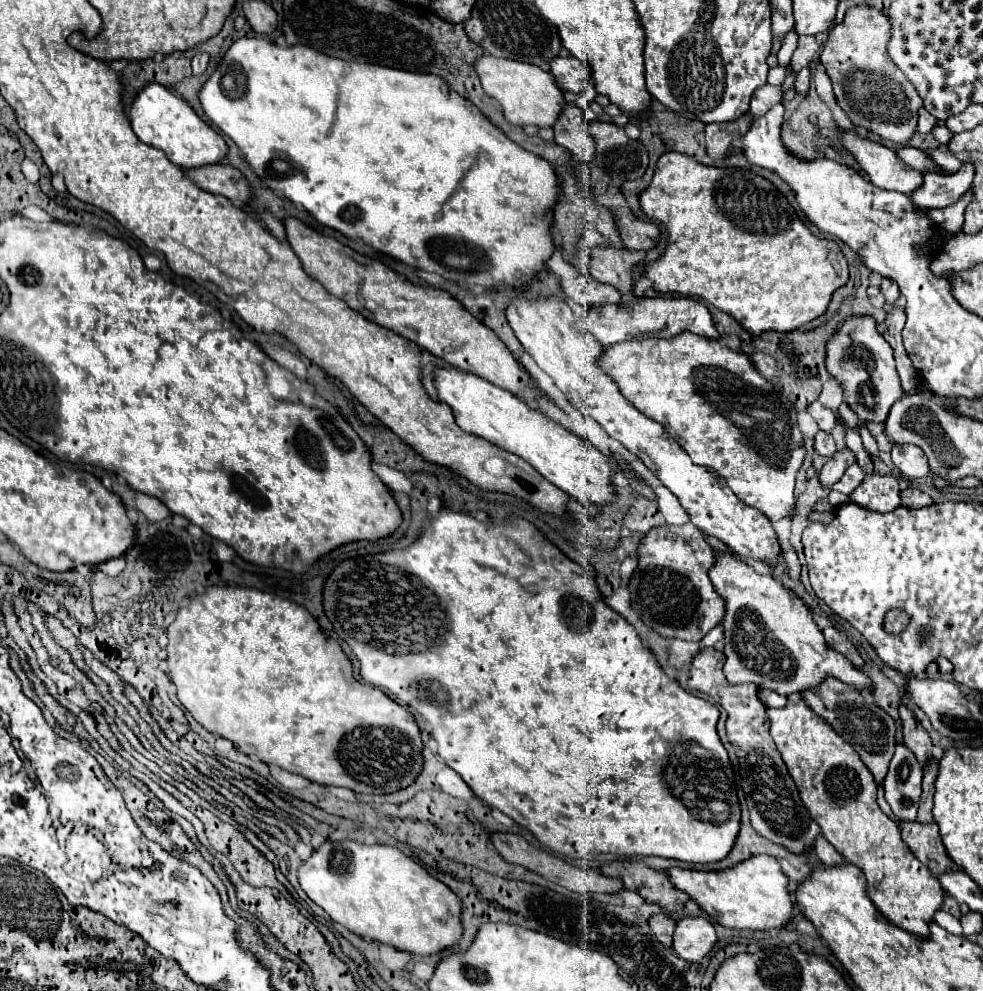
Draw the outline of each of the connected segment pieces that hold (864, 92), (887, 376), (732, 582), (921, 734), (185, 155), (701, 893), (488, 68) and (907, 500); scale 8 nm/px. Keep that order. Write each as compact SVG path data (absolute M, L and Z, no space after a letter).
M857 5L847 9L845 19L831 29L821 51L821 63L833 83L833 93L839 107L855 125L861 125L879 137L895 143L907 143L917 131L919 109L923 99L905 73L897 69L887 53L891 39L889 17L873 7Z
M851 317L839 327L827 343L827 371L841 383L843 399L861 419L883 423L891 405L903 397L893 349L879 335L873 317Z
M723 553L715 559L709 577L725 599L725 677L729 683L755 683L785 697L813 689L827 677L835 677L857 691L873 689L873 681L863 671L855 669L841 653L829 649L809 607L791 589L731 555Z
M905 705L899 707L899 715L903 719L903 737L905 737L905 745L917 755L917 759L921 761L921 765L925 767L929 753L933 751L933 743L927 735L927 731L923 729L923 725L915 719L913 711L907 709Z
M149 83L133 101L129 119L133 125L135 135L139 141L161 149L175 165L183 169L191 167L203 167L203 165L215 165L221 163L221 159L227 155L227 143L219 133L215 133L201 117L189 107L185 99L169 91L167 87L159 83Z
M757 855L727 871L691 871L691 869L669 869L669 879L693 901L701 905L719 925L729 929L753 929L769 931L781 929L791 921L793 901L787 891L789 879L783 873L775 857Z
M485 55L477 63L477 73L481 77L483 89L501 103L505 119L511 125L551 127L559 119L563 107L567 105L561 87L555 83L555 77L537 65L509 59L495 59Z
M907 487L905 491L901 491L901 505L905 505L905 507L927 507L933 503L935 503L935 499L931 499L917 487Z

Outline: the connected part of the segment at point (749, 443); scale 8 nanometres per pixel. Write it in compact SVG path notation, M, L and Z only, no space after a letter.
M683 331L671 339L649 337L611 345L605 349L599 365L615 379L621 393L641 413L659 421L667 429L695 465L715 469L743 503L759 509L769 517L769 521L791 515L791 507L795 505L793 489L797 471L805 461L805 445L797 423L797 411L791 403L775 401L773 393L777 393L777 387L757 371L745 353L723 347L717 339Z

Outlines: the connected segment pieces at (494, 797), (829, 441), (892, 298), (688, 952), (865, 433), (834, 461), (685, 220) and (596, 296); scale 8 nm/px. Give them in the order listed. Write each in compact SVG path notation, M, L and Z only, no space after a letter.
M447 507L441 509L439 517L435 517L431 521L431 529L425 531L411 547L403 549L403 551L389 551L389 553L381 553L381 555L367 555L367 557L357 557L357 559L349 559L345 563L341 563L333 573L331 577L327 579L325 583L325 589L323 589L323 595L325 595L325 613L329 617L329 621L333 623L335 627L335 633L345 639L349 643L349 647L353 649L353 653L357 655L357 659L361 661L361 677L375 685L375 687L381 687L381 689L387 689L391 691L397 699L401 699L405 705L413 707L417 713L421 713L431 725L433 725L433 739L439 743L439 755L445 759L445 763L455 769L463 781L471 787L471 791L483 799L489 807L495 807L499 809L501 813L505 813L507 817L511 817L513 821L517 821L521 827L525 827L527 831L531 831L539 843L555 853L561 853L565 857L573 857L573 859L587 859L587 857L593 857L593 855L599 855L599 853L611 853L611 855L619 855L619 857L647 857L647 855L655 855L655 857L667 857L667 859L679 859L679 861L685 861L685 863L715 863L715 861L721 861L729 855L729 851L733 849L735 845L735 839L737 839L737 833L739 833L739 825L741 825L741 807L739 807L739 799L737 799L737 789L733 787L733 767L731 767L731 761L729 761L729 755L727 755L727 749L723 747L719 735L717 735L717 721L719 721L719 709L711 703L711 701L705 701L705 699L699 699L691 693L687 693L677 681L671 681L667 677L667 673L659 667L655 655L643 647L643 641L641 637L637 635L635 627L629 625L617 611L613 611L611 607L605 605L605 601L601 599L599 595L599 589L597 589L597 583L595 583L595 571L591 569L585 569L581 567L579 563L567 559L555 545L551 545L531 523L527 521L513 521L511 525L485 525L477 519L473 519L471 515L467 513L455 513Z
M819 431L817 437L815 437L815 451L819 455L829 455L831 457L837 451L833 437L829 433L825 433L825 431Z
M883 279L881 281L881 293L885 295L887 303L895 303L899 299L899 287L891 279Z
M685 917L675 927L673 949L689 963L701 963L701 959L715 947L715 927L703 917Z
M861 425L858 427L858 430L862 438L863 447L865 447L865 451L867 451L871 457L879 457L879 447L877 447L875 439L871 437L867 426Z
M849 447L837 451L837 453L825 463L825 467L821 469L819 481L821 481L823 485L831 487L833 483L837 483L837 481L843 477L845 469L847 469L849 465L853 465L855 461L857 461L857 459L855 459L855 455L853 455L853 451L851 451Z
M669 151L665 155L659 157L657 161L657 167L655 167L655 175L653 175L653 181L651 185L641 193L639 197L639 203L641 203L641 209L643 213L653 219L655 223L661 223L665 229L667 229L667 235L669 235L669 247L667 251L663 253L661 259L657 259L655 263L651 263L647 267L647 277L653 281L653 287L657 291L663 291L663 293L679 293L679 295L685 295L685 297L695 297L695 299L703 299L703 301L709 301L711 305L715 305L717 309L729 313L731 317L735 317L751 335L761 335L763 331L767 329L775 329L775 331L781 331L781 333L787 333L787 331L795 331L799 329L801 325L821 317L825 311L827 311L827 305L833 297L833 293L843 287L849 279L849 267L847 267L847 259L845 255L841 253L841 249L837 247L835 241L831 239L821 239L817 235L813 235L809 231L809 227L799 219L799 215L795 213L793 205L781 195L781 191L771 183L767 181L765 177L761 175L755 175L753 171L749 169L737 169L737 167L707 167L699 161L695 161L693 157L689 155L683 155L683 153L677 153L677 151Z
M579 275L573 281L561 281L561 287L569 299L573 299L583 307L621 301L621 293L617 289L613 289L611 285L603 285L587 275Z

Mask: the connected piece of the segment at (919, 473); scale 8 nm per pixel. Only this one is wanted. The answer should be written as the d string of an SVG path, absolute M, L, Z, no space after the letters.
M895 445L891 451L891 457L893 457L893 463L899 467L899 471L909 479L927 477L931 473L923 449L915 445Z

